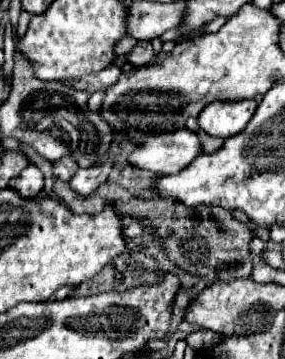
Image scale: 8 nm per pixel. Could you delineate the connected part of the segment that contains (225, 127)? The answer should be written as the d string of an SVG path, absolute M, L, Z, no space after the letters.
M254 98L232 100L232 102L212 102L200 112L198 124L210 136L230 138L246 128L256 108L258 108L258 102Z

